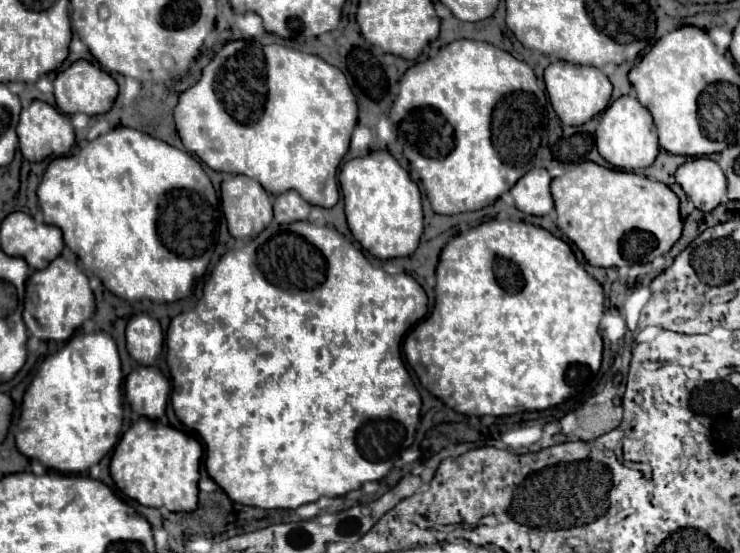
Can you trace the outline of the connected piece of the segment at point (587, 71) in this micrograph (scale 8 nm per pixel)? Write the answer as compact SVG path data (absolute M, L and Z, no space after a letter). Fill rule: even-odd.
M552 62L544 72L546 90L552 102L552 108L566 126L582 126L592 120L596 114L606 110L612 96L612 84L608 76L594 66L580 66L572 62Z

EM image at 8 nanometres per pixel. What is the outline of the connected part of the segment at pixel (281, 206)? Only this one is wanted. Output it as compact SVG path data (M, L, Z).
M288 190L274 198L274 220L278 224L288 224L296 220L306 220L310 214L310 204L300 198L294 190Z

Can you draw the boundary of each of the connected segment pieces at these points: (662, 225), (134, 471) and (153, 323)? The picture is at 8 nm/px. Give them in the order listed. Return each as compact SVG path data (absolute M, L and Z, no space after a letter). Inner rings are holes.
M580 162L562 178L554 178L550 188L558 212L558 228L582 250L590 266L648 264L666 254L682 234L678 196L666 184L652 182L646 176Z
M140 418L124 432L116 446L110 462L110 474L122 494L138 500L142 506L166 506L170 512L192 512L198 506L200 458L202 444L194 436L186 436L170 426L154 424L148 418Z
M145 313L131 316L126 326L126 344L130 356L136 362L152 366L164 346L164 334L160 322Z

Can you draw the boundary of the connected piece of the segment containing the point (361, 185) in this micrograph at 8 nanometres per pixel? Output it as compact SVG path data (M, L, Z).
M388 150L346 162L340 170L340 188L346 206L348 226L354 238L376 258L410 256L422 236L422 196L410 174Z

